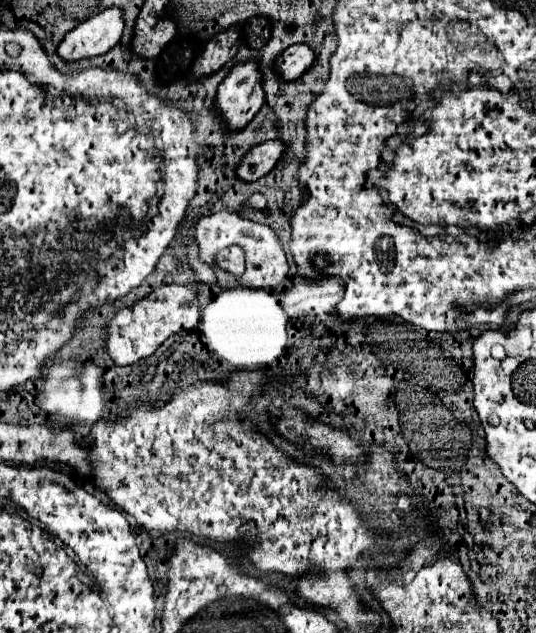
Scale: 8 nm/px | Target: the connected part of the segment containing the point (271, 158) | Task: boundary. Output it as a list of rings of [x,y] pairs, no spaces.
[[[263,141],[251,147],[235,171],[237,179],[249,183],[265,177],[275,167],[283,151],[285,151],[285,145],[279,145],[279,141]]]

